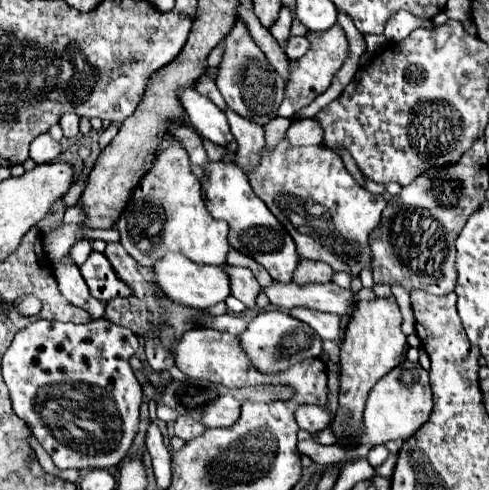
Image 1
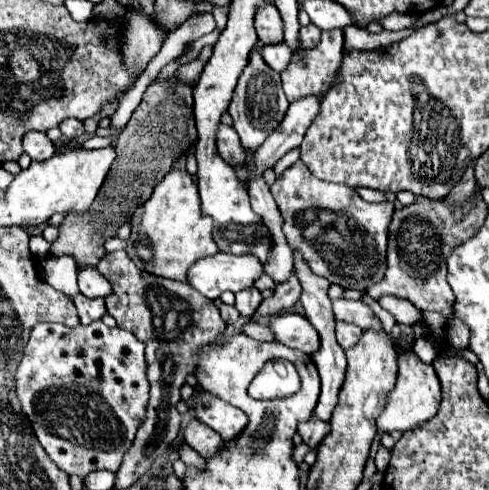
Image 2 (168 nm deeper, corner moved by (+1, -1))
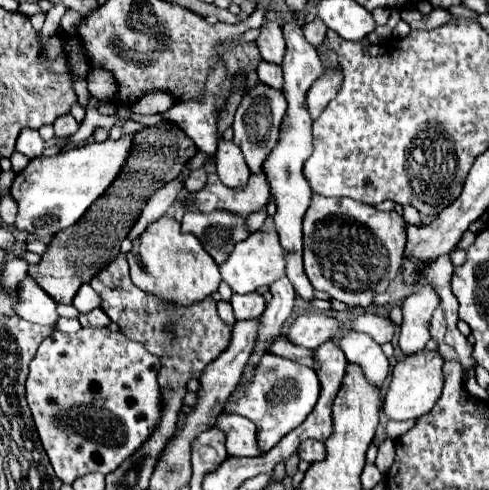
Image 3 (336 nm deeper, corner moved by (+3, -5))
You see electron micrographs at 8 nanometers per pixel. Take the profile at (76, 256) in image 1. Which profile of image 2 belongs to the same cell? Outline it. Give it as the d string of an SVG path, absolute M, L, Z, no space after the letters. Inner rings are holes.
M49 256L43 262L43 278L55 290L65 290L75 296L77 290L77 264L71 256Z

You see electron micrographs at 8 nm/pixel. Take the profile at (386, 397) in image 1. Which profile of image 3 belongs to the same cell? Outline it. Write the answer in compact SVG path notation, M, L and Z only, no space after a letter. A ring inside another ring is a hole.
M421 350L405 356L395 368L385 394L385 414L391 420L415 420L427 414L443 390L443 356L437 350Z

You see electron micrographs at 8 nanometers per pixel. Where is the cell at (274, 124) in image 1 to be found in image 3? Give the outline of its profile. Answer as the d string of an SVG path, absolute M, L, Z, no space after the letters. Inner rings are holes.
M266 209L250 214L246 219L247 231L250 234L252 234L256 232L257 230L260 230L267 216L268 216L268 213Z

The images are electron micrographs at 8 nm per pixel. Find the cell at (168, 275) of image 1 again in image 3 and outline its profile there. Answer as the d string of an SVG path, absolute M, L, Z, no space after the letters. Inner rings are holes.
M275 226L273 230L267 230L267 232L257 230L255 234L239 242L233 254L227 258L227 262L219 266L219 272L223 280L233 288L235 294L249 294L249 292L255 292L259 286L269 286L277 278L283 278L285 276L285 250L279 242L279 234Z

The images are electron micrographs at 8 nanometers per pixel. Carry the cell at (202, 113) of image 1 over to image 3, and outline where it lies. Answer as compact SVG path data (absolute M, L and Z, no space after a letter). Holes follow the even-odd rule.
M227 140L219 142L215 164L217 164L217 174L225 186L245 188L251 172L243 160L241 150L233 142L227 142Z

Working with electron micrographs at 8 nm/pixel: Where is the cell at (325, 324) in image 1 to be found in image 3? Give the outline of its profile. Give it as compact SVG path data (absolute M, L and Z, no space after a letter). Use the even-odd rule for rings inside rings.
M349 332L345 338L341 338L339 346L351 364L361 366L371 384L383 388L383 382L389 374L389 360L373 338L361 332Z

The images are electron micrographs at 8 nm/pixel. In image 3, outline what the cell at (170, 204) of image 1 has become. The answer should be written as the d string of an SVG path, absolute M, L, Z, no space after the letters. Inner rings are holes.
M159 218L153 222L135 242L131 252L127 252L127 262L131 268L131 280L137 288L147 294L155 294L173 306L191 306L199 300L205 300L221 282L219 266L203 250L201 242L193 234L181 234L181 228L171 218Z

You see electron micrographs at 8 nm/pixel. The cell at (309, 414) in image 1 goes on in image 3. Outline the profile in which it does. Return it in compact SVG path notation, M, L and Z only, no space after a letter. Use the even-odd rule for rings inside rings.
M305 440L301 442L299 450L297 450L299 458L313 464L313 462L319 462L325 458L325 444L323 442L317 442L317 440Z

